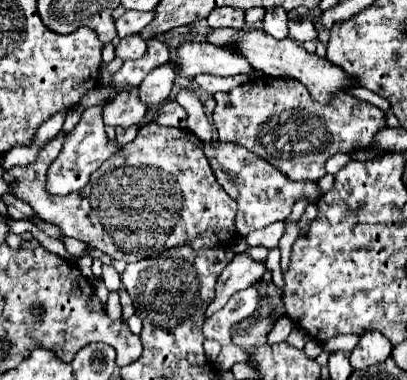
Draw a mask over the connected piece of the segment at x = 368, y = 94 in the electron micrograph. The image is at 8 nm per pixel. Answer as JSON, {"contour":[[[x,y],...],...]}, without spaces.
{"contour":[[[360,86],[356,88],[347,88],[347,90],[344,90],[344,92],[357,97],[360,100],[367,101],[368,103],[380,108],[384,112],[390,110],[391,108],[387,100],[366,88]]]}

